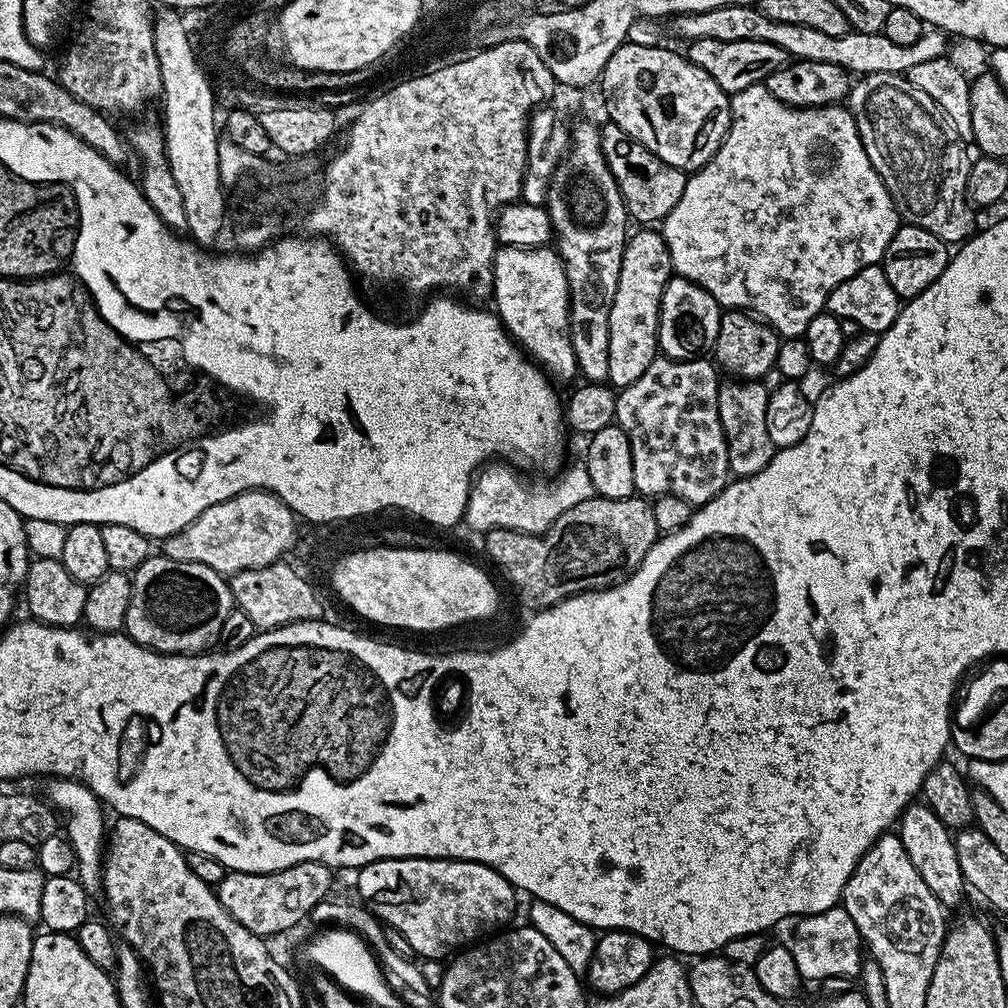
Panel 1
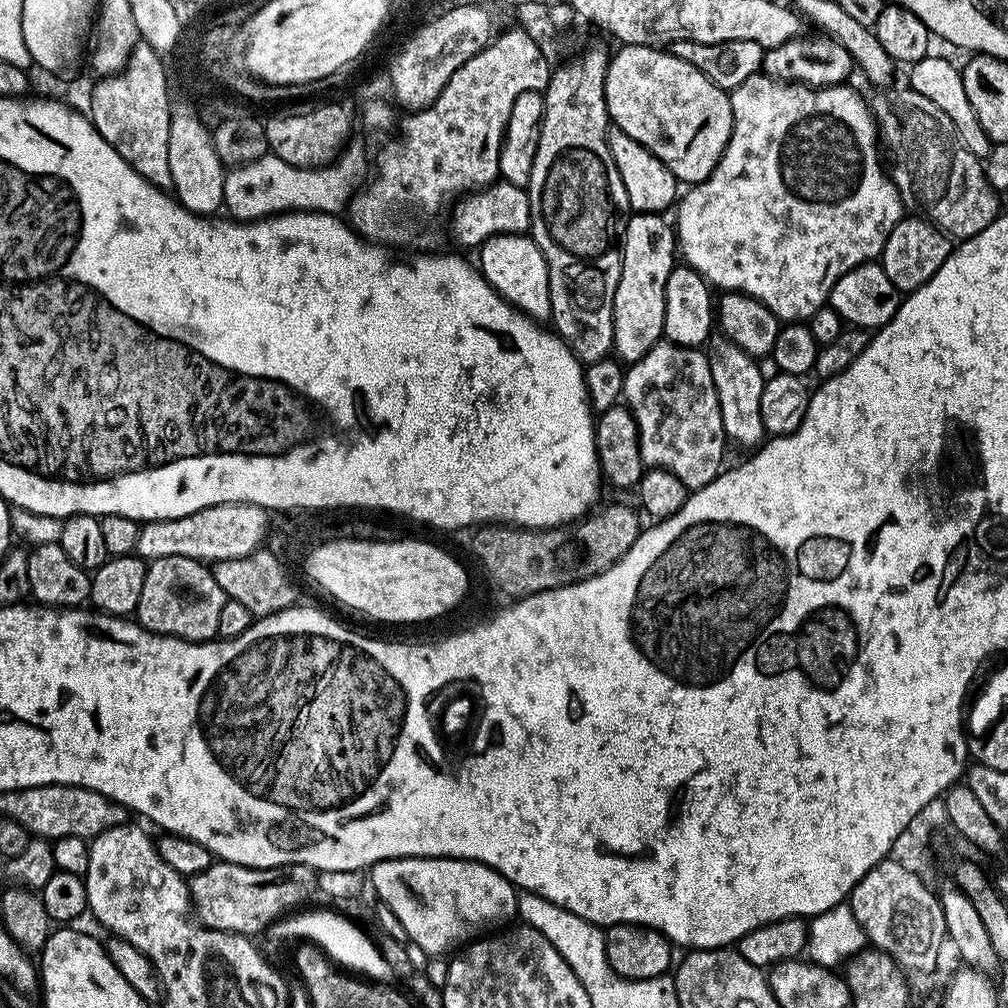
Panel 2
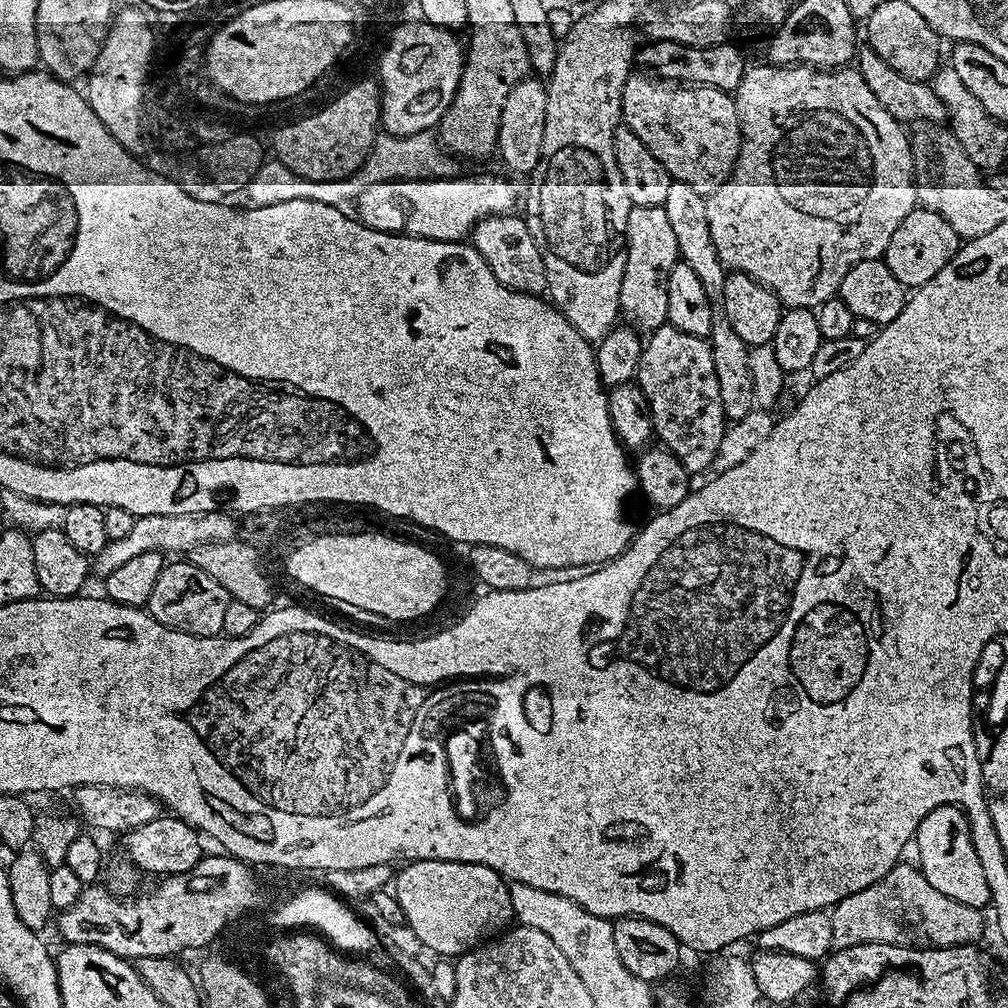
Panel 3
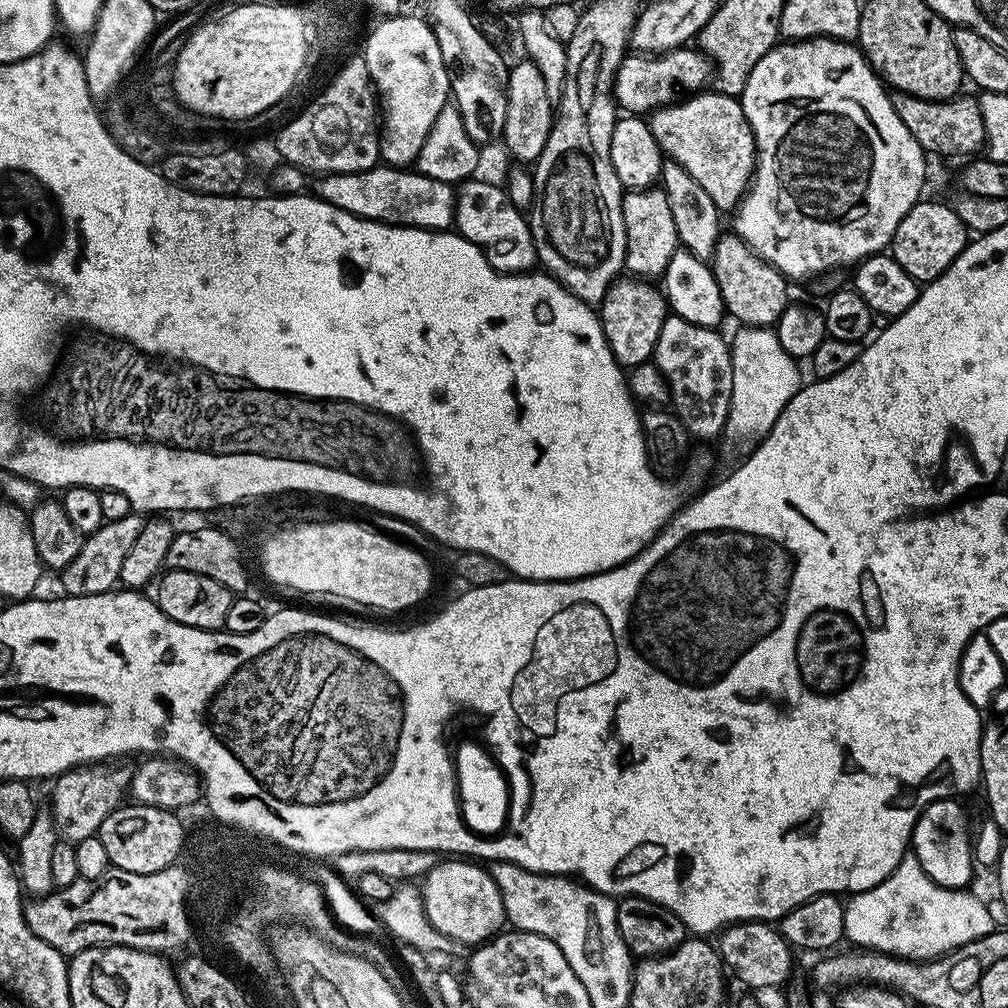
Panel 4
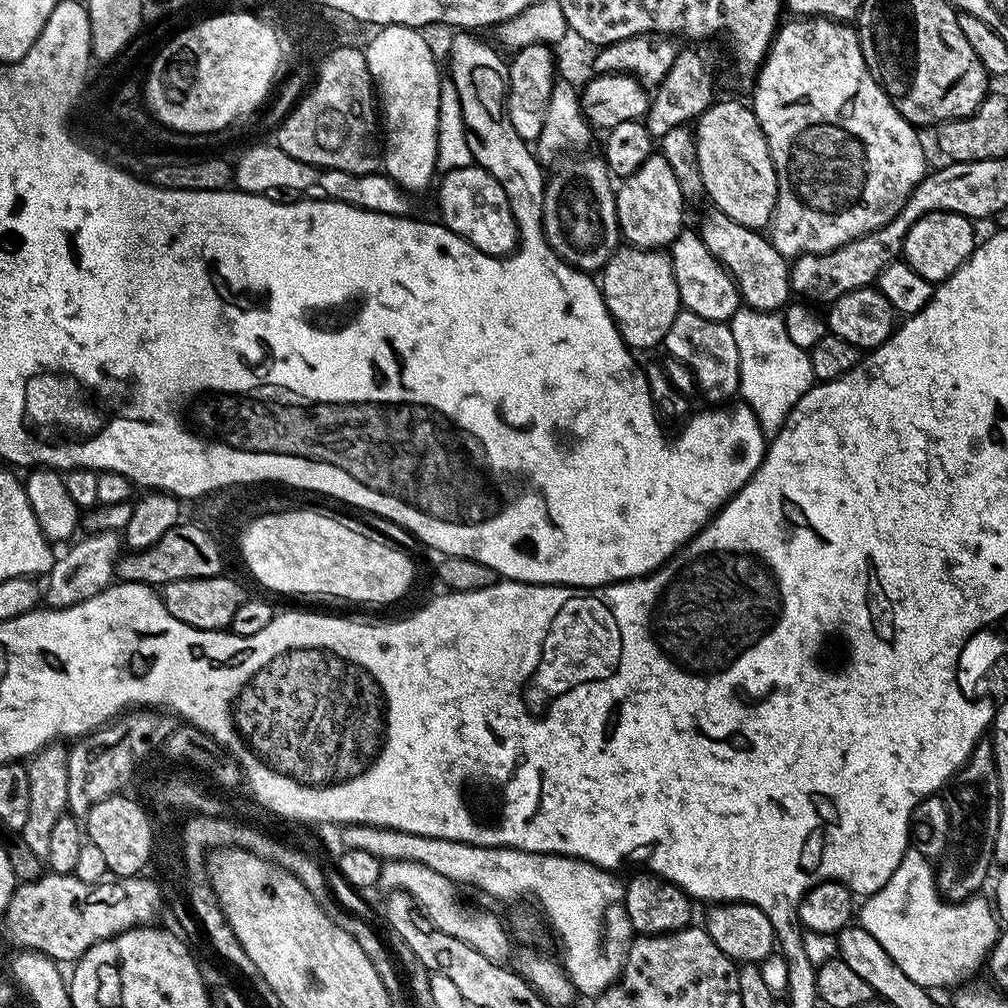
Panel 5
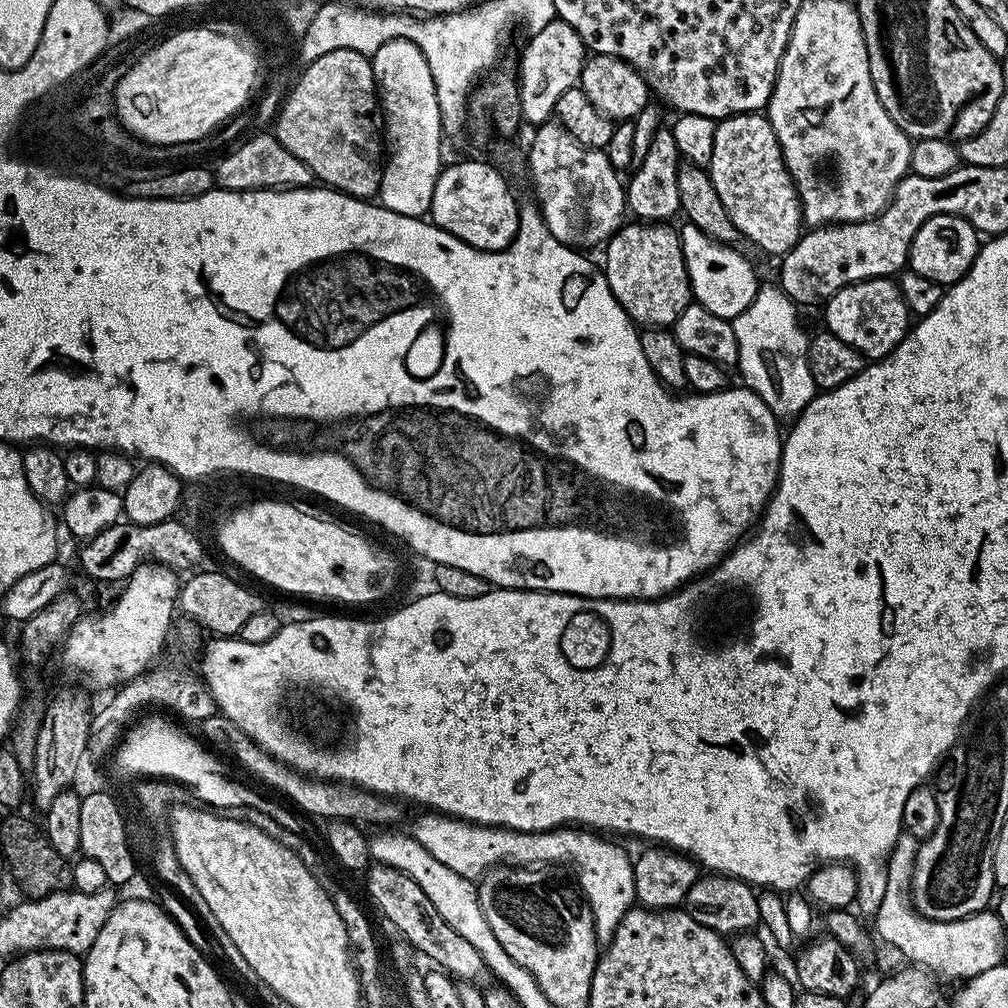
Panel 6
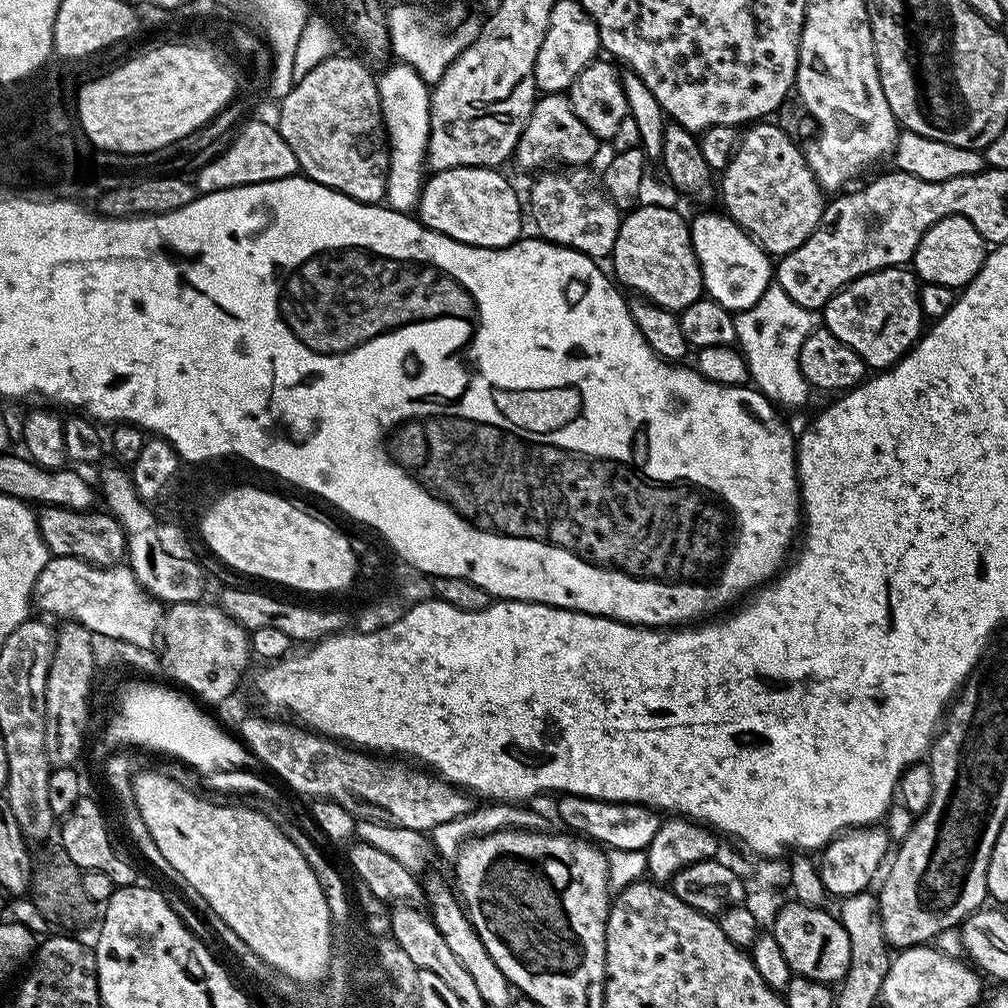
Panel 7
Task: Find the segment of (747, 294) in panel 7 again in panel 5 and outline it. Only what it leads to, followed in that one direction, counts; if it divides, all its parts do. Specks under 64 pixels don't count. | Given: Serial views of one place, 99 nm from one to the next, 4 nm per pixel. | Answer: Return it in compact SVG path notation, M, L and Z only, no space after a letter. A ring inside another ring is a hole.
M681 230L678 238L670 245L681 305L689 312L702 314L702 318L728 322L741 307L740 291L732 281L732 275L706 250L699 231L688 231Z

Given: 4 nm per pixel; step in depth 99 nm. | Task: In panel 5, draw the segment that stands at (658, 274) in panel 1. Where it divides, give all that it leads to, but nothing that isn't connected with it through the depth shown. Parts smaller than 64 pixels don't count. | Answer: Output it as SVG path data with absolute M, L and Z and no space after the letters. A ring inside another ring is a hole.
M654 154L634 170L634 174L623 177L615 189L616 217L620 235L633 248L667 249L678 238L685 227L684 207L686 201L679 185L674 167L667 158Z

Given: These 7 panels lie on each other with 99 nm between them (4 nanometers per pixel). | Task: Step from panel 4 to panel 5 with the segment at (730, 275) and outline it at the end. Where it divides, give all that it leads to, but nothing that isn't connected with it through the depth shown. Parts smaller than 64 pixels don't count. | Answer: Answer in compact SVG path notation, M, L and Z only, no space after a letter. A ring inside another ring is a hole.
M715 206L709 207L709 212L701 218L698 231L706 250L732 275L732 281L740 291L740 299L749 309L779 313L789 303L792 296L789 257L783 256L763 231L742 226L742 222L734 222L734 218L722 214L722 210L718 210Z

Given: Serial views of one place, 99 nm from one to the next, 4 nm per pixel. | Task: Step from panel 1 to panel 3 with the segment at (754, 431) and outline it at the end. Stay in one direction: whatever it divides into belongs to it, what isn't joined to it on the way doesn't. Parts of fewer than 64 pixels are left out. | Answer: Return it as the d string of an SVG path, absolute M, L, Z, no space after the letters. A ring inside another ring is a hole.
M673 181L663 208L666 210L666 218L669 219L673 229L681 261L688 264L694 270L694 274L698 275L699 282L706 291L706 298L710 299L712 333L706 339L712 346L714 370L718 374L718 386L722 390L722 410L729 421L735 422L745 418L746 414L750 414L754 409L755 382L751 374L753 353L750 351L750 346L742 342L738 334L734 334L734 329L730 326L730 318L726 318L726 306L722 292L725 290L725 278L728 272L710 238L707 199L703 193L688 183Z

